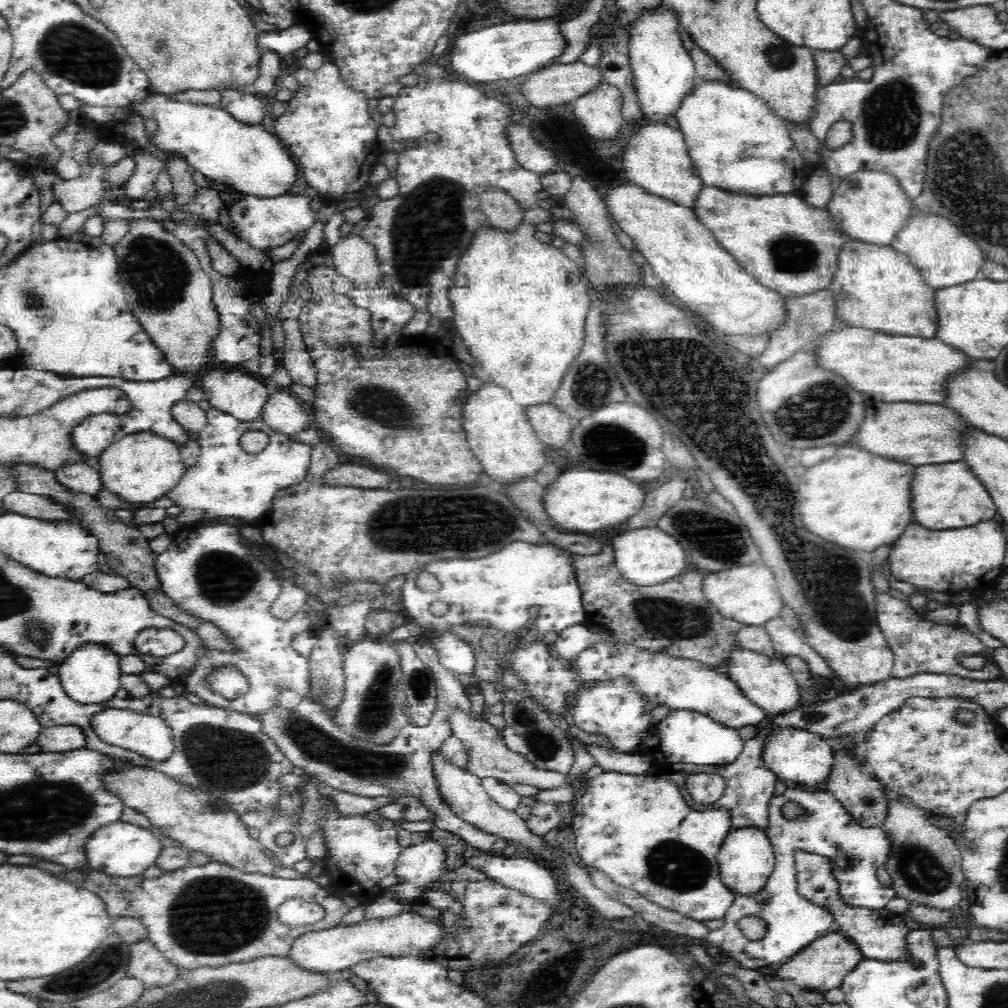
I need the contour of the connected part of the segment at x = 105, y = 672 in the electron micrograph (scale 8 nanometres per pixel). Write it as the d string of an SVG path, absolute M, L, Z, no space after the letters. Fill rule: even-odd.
M85 645L59 665L57 677L71 702L78 705L101 705L106 700L112 700L116 697L116 692L120 690L122 671L120 670L119 661L120 657L114 655L114 653L104 651L98 645Z

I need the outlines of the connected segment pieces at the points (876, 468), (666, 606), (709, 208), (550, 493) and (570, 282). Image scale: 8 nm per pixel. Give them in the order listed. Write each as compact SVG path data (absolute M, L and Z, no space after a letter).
M840 446L832 458L807 468L799 478L802 525L822 541L858 553L893 545L911 524L909 482L913 468L853 446Z
M612 544L603 546L602 551L590 556L575 556L574 567L577 568L577 578L582 591L582 605L586 609L587 621L592 626L604 628L614 634L620 643L632 644L654 653L672 654L677 658L696 659L706 663L710 669L717 670L734 652L735 634L740 630L741 623L720 616L702 594L704 574L698 572L682 572L664 584L658 586L637 586L623 578L615 565Z
M703 185L695 196L692 207L697 219L712 233L715 241L734 257L734 260L742 267L742 270L747 272L752 278L755 278L762 286L773 290L782 297L812 294L821 291L822 289L828 290L831 278L837 267L838 251L841 249L843 242L850 240L849 236L832 220L832 217L826 208L823 209L812 206L810 203L807 203L800 194L741 195L734 191L725 191L720 187Z
M568 470L553 478L543 490L544 512L558 530L565 533L588 535L598 530L615 528L627 523L640 508L644 492L642 486L624 480L619 474Z
M520 223L514 230L503 231L492 225L480 225L471 236L466 250L459 254L455 262L455 271L449 289L449 301L451 302L453 326L460 333L463 343L467 346L470 354L478 365L486 372L486 376L496 379L500 385L506 387L512 398L518 405L525 408L527 419L531 427L536 431L537 437L543 442L544 446L552 450L560 449L570 440L571 430L574 422L564 411L561 411L554 403L550 402L553 392L557 389L563 372L566 370L570 361L578 354L582 339L585 334L585 321L590 308L590 296L584 282L580 281L580 270L569 257L564 255L563 249L552 245L549 238L541 234L536 225Z

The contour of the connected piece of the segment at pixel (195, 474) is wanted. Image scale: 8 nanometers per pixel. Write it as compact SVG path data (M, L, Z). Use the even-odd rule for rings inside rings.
M211 407L207 410L208 424L198 434L200 460L185 470L180 482L166 494L182 509L175 518L181 527L216 516L262 520L275 510L274 496L290 486L306 480L311 463L311 446L286 440L282 433L272 429L258 417L242 421L230 413ZM249 430L264 431L270 442L258 454L247 453L241 447L240 437Z

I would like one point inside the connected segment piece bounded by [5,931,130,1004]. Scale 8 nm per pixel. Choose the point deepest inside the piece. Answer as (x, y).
(100, 971)

